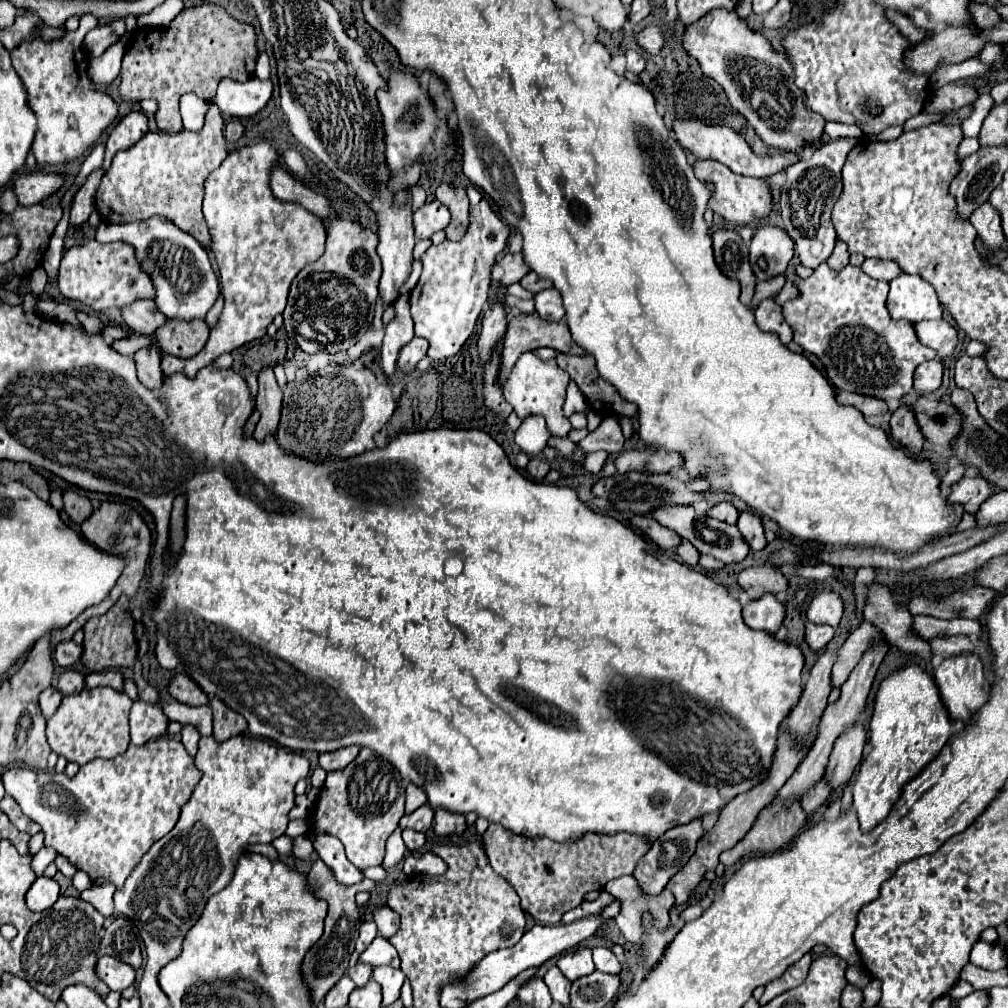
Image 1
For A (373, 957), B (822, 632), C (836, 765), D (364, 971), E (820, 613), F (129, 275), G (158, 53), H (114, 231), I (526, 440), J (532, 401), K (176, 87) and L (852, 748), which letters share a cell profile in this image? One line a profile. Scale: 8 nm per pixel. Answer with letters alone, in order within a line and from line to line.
A
B
C L
D
E
F
G K
H
I
J

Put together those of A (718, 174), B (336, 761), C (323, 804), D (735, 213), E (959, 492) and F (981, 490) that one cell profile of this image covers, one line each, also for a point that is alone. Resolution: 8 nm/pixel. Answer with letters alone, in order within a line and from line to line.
A D
B
C
E F

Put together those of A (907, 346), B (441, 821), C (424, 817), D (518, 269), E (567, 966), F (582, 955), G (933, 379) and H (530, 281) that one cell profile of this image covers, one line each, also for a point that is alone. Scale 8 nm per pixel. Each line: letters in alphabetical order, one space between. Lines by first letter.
A
B
C
D
E F
G
H

